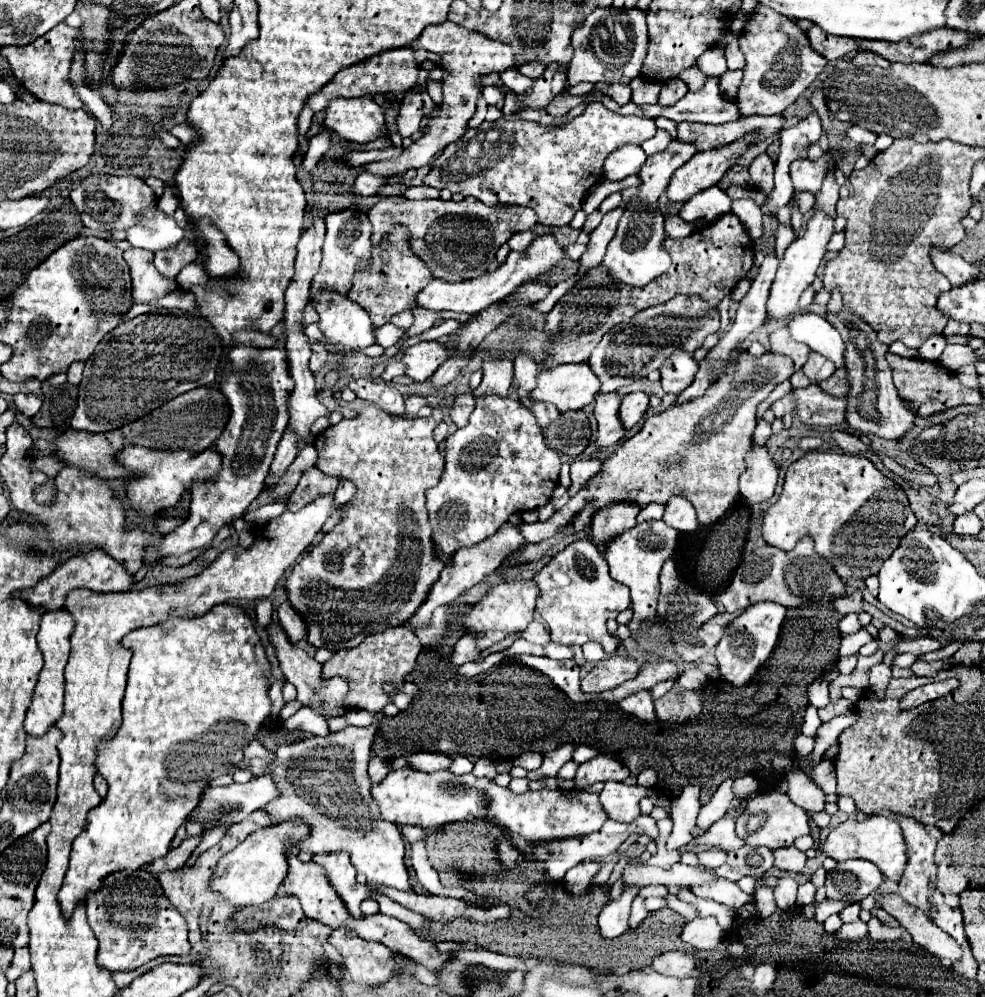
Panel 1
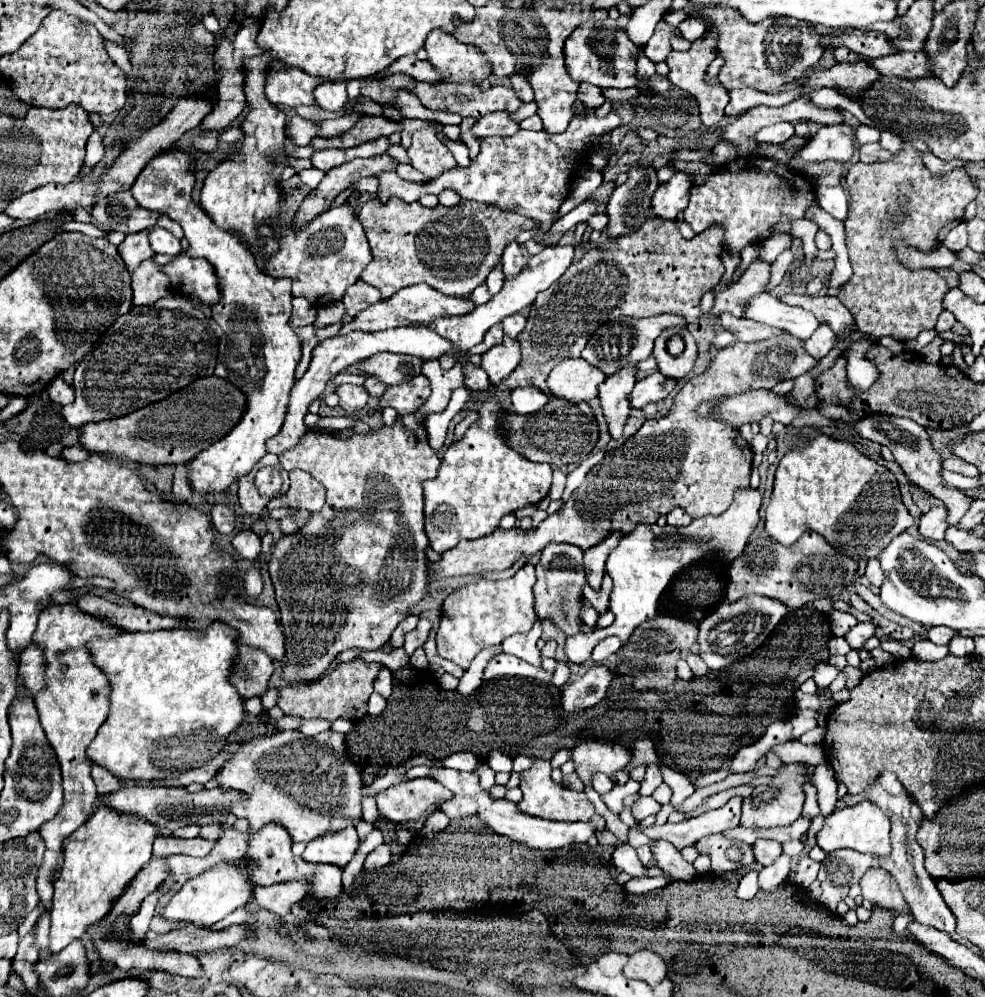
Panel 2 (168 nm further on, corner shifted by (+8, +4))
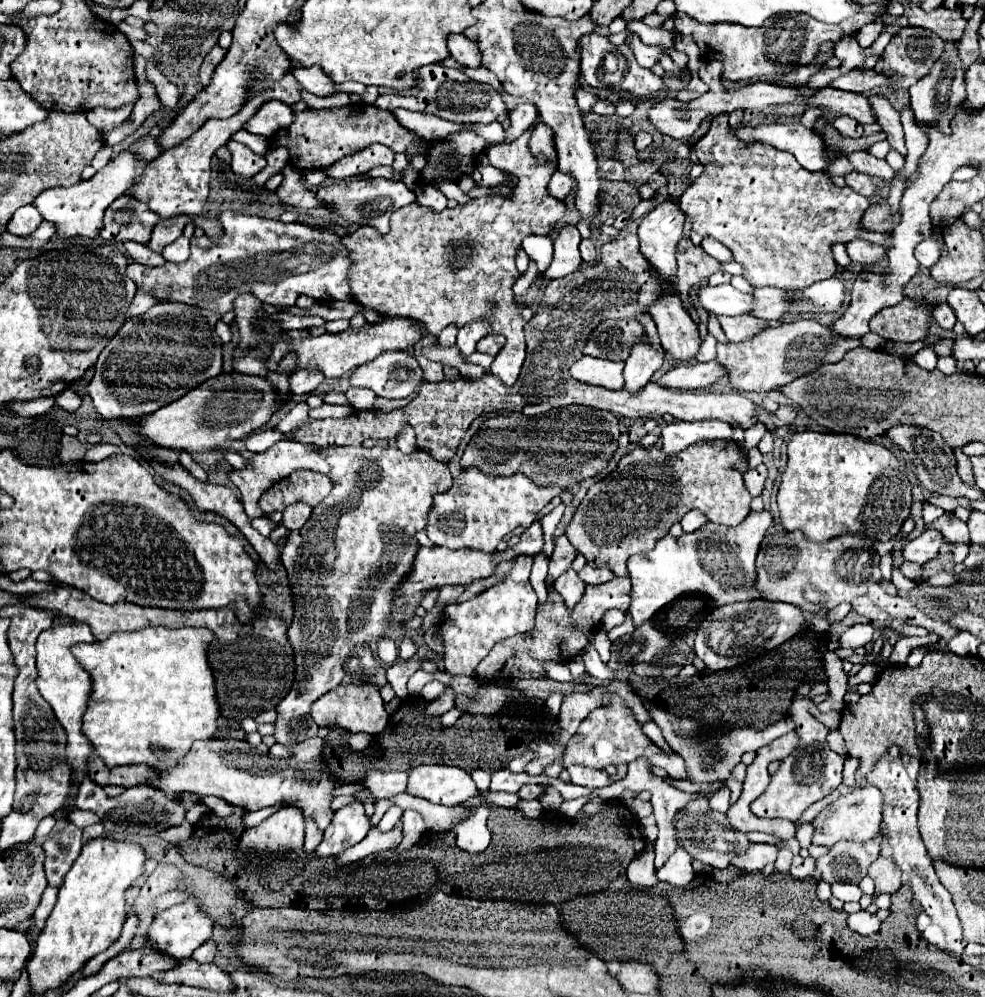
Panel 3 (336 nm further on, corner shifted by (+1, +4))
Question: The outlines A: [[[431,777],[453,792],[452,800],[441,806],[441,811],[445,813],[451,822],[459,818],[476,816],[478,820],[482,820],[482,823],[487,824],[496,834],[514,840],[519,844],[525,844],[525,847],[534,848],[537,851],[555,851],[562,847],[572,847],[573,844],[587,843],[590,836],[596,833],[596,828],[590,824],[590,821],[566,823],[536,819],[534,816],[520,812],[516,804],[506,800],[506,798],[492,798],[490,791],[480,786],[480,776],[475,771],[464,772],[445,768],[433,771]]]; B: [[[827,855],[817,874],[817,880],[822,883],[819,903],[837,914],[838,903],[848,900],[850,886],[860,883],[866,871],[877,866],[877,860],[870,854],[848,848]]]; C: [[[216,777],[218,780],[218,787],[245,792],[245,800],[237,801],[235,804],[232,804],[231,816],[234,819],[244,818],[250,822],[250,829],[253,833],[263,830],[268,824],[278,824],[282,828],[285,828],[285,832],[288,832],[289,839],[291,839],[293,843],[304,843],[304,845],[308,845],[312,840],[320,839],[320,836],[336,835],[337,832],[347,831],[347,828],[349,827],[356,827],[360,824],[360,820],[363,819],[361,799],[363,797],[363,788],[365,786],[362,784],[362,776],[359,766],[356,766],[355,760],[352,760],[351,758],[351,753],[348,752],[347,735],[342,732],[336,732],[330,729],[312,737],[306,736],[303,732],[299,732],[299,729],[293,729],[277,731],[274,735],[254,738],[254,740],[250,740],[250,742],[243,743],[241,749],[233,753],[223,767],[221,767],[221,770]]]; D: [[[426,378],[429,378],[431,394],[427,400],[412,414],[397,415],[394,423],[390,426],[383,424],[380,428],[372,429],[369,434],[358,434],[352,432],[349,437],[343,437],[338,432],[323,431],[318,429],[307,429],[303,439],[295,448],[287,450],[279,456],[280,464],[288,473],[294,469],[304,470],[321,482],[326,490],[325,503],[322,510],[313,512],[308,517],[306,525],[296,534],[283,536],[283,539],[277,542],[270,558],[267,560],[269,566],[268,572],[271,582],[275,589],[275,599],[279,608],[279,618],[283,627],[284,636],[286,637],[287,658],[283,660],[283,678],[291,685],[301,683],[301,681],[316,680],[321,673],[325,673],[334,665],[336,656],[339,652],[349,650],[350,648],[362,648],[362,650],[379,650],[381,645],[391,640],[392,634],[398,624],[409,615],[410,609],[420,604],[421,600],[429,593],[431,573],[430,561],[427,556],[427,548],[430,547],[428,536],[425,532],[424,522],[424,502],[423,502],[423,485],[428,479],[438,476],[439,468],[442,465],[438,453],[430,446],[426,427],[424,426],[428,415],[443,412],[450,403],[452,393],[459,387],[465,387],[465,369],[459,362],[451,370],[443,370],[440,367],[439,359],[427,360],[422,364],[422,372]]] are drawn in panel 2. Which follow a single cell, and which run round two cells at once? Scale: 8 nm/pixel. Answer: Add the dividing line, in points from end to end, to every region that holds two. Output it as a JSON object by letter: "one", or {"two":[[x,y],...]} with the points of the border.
{"A":"one","B":"one","C":"one","D":"one"}

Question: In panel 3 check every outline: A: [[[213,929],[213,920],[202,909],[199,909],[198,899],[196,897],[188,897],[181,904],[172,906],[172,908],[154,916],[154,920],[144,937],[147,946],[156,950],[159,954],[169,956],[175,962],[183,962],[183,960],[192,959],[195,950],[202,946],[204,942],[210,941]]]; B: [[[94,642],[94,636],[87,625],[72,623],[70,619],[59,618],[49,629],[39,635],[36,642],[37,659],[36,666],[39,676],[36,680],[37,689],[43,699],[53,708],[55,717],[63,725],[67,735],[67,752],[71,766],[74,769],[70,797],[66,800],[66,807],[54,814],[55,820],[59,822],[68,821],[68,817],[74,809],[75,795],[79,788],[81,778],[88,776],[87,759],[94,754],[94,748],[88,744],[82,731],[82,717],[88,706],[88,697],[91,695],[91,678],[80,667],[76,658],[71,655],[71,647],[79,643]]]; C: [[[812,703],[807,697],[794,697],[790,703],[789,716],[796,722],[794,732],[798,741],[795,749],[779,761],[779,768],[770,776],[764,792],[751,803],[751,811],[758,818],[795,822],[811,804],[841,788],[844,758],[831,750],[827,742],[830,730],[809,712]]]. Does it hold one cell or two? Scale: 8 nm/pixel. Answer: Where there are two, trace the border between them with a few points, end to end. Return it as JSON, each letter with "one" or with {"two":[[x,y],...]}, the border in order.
{"A":"one","B":"one","C":"one"}

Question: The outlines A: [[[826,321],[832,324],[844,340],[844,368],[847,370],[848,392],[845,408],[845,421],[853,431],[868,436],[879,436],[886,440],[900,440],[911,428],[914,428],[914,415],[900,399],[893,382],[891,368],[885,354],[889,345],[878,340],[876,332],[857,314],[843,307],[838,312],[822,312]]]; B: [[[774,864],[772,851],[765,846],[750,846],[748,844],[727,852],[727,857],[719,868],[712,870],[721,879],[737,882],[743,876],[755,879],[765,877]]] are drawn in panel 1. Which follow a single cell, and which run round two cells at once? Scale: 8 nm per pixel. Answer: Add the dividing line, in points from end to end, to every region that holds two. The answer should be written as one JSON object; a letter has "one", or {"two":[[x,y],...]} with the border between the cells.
{"A":"one","B":"one"}

